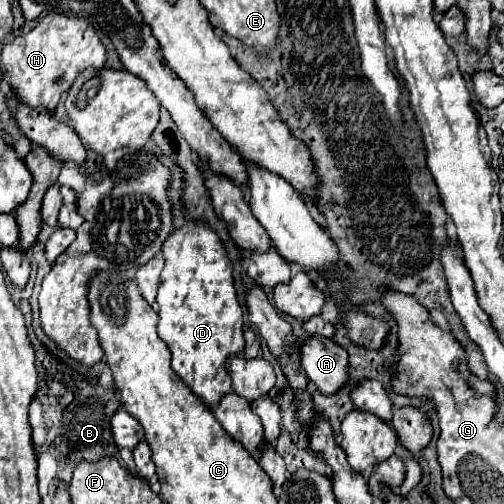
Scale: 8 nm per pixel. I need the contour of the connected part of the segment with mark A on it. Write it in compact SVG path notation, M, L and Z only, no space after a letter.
M310 336L306 340L300 340L300 348L304 350L304 358L302 358L304 372L310 378L310 382L314 382L316 388L324 396L332 396L344 388L344 384L350 380L350 374L348 374L348 352L342 346L334 344L330 338L312 338Z

